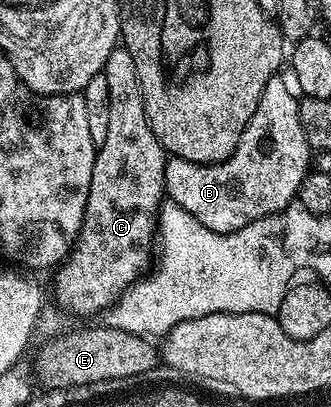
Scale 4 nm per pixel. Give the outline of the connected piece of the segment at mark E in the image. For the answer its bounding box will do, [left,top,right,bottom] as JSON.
[34,325,158,390]

